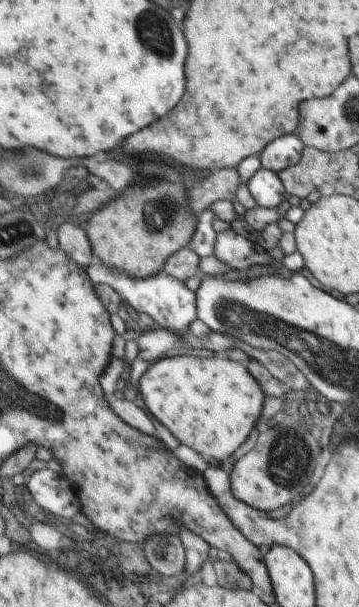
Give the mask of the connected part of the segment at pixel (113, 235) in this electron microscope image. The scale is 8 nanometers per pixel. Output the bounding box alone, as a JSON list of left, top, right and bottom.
[86,191,181,279]

